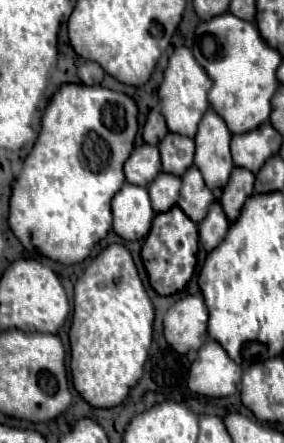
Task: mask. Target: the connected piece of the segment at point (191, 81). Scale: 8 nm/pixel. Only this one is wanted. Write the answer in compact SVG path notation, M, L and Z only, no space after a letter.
M184 46L176 48L174 54L170 56L170 60L168 60L168 68L164 70L164 80L158 88L162 114L166 118L166 124L168 124L170 132L190 136L190 138L196 136L198 122L200 122L202 114L208 110L208 90L210 90L210 86L212 86L212 82L210 82L208 74L196 62L192 52Z

